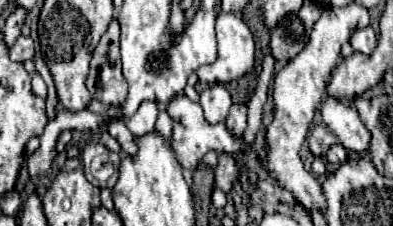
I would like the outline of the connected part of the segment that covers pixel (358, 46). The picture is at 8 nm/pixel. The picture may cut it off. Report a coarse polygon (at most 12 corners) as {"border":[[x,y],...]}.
{"border":[[371,26],[353,32],[353,50],[371,54],[377,38]]}

